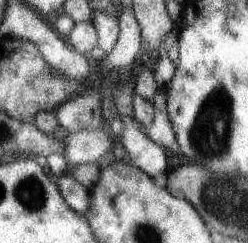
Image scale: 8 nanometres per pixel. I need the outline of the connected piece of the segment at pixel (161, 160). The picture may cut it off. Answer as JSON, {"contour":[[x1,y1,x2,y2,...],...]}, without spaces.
{"contour":[[120,115,124,124,124,132,118,137,122,146,129,154,130,163,138,170,155,179,161,174,168,173,168,160,164,148,157,146,138,126,132,118]]}

